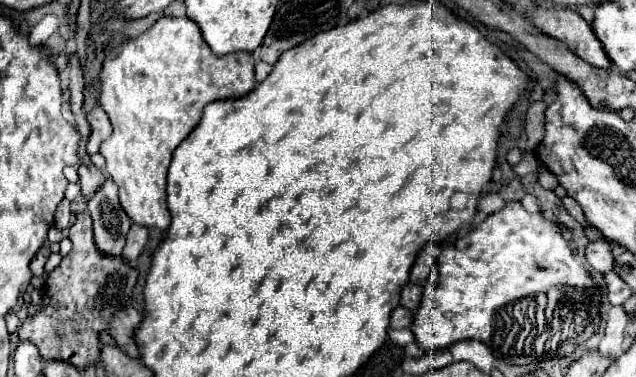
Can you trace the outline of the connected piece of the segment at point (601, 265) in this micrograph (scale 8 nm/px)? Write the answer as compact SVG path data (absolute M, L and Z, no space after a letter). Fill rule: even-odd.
M604 239L590 241L584 255L586 255L588 263L590 263L596 271L604 273L604 271L610 271L610 269L612 269L612 253L610 253L610 247L606 245Z

